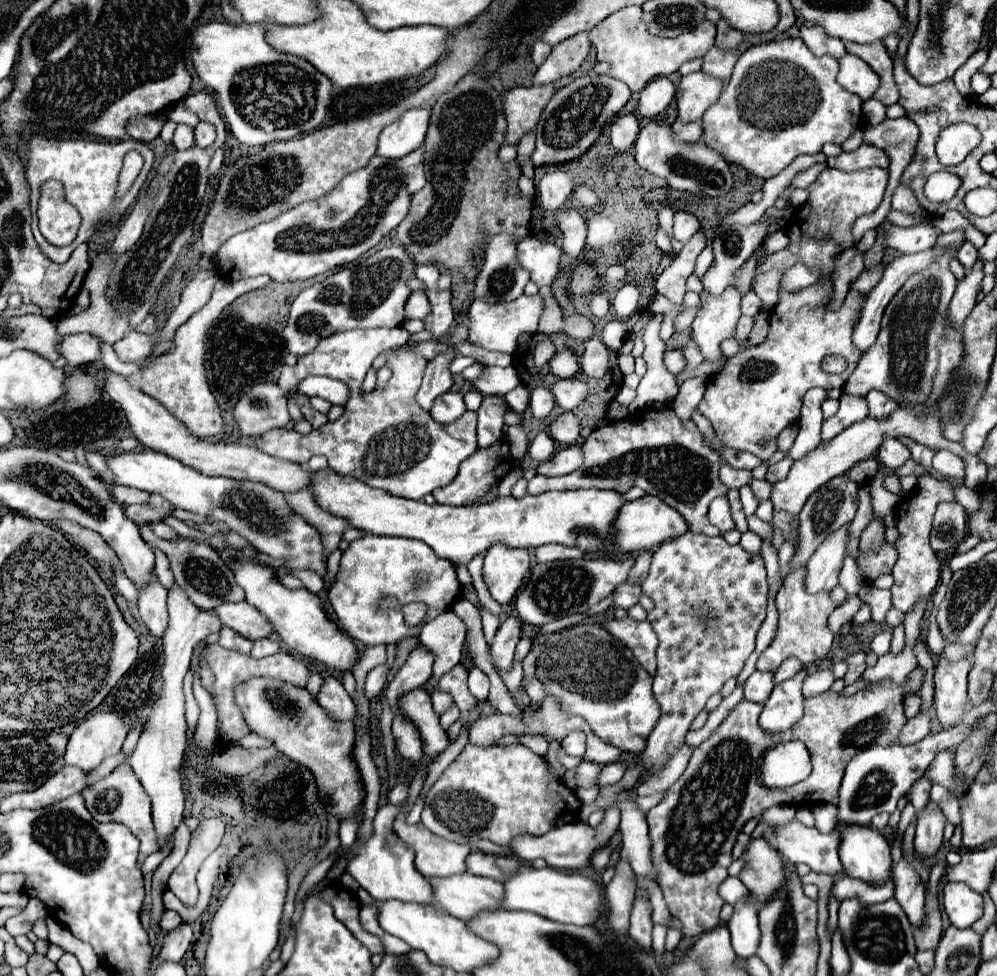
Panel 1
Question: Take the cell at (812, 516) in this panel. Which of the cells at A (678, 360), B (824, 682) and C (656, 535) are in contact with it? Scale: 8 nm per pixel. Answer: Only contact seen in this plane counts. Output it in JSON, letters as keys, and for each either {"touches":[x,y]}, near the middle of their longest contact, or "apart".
{"A":"apart","B":"apart","C":"apart"}

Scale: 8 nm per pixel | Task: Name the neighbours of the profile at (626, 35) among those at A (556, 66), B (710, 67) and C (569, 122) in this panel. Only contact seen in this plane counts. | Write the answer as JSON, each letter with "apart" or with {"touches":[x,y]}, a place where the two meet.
{"A":{"touches":[589,38]},"B":{"touches":[708,50]},"C":{"touches":[622,81]}}

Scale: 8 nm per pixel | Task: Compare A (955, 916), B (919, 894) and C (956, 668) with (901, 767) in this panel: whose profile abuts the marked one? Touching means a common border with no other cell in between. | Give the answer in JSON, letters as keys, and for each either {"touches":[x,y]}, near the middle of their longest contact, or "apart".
{"A":"apart","B":"apart","C":{"touches":[952,726]}}

